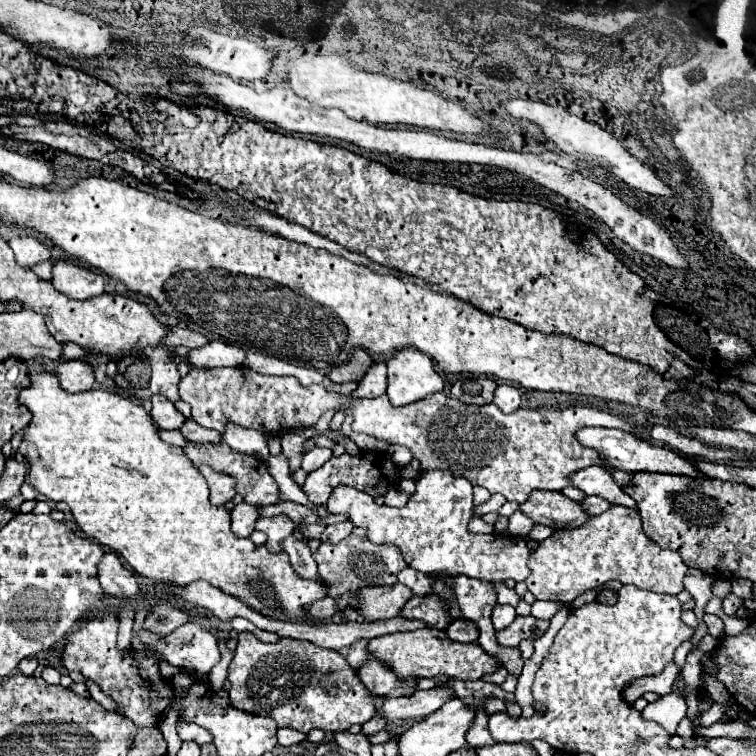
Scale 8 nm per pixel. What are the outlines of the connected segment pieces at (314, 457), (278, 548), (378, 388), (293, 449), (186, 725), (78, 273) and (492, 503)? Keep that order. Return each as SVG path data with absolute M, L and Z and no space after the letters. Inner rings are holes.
M315 446L309 452L305 452L305 456L303 456L303 470L305 472L313 472L315 468L323 466L329 458L331 458L331 450L329 448Z
M279 514L279 516L273 516L273 518L259 518L255 522L255 530L265 532L267 534L265 548L273 554L279 554L279 552L283 552L283 540L293 534L295 522L289 516Z
M375 362L375 366L371 366L371 370L363 376L363 380L359 382L357 390L351 394L353 398L375 398L385 394L387 388L387 366L385 362Z
M285 434L285 436L281 438L283 454L285 454L287 460L289 460L291 474L301 468L301 458L297 458L297 456L303 454L303 446L301 446L301 444L303 444L303 438L301 438L299 434Z
M183 718L177 722L177 732L179 732L181 740L193 740L197 744L207 744L207 742L213 740L207 730L203 730L201 726L197 726L193 722L187 722Z
M57 260L53 266L53 286L73 300L87 300L105 292L101 274L63 260Z
M491 494L491 498L479 506L479 514L487 514L487 512L497 512L505 502L503 494Z

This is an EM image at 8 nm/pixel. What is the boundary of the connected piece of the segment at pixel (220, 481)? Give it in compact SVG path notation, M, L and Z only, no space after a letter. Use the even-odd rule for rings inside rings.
M201 466L199 472L205 476L209 490L211 490L211 504L213 506L223 506L225 502L233 500L235 496L235 480L227 474L219 474L211 470L209 466Z

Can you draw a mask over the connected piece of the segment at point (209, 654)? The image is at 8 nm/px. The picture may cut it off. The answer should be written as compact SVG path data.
M183 624L167 636L151 634L151 630L141 628L139 640L161 654L171 666L183 668L187 672L209 674L211 668L221 660L217 638L199 624Z

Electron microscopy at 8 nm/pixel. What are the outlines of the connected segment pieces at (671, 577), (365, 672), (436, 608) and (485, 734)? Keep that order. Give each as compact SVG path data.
M611 506L607 512L599 516L591 516L579 528L555 530L547 540L539 542L539 548L529 558L529 568L531 568L531 574L525 580L529 592L533 592L537 600L553 600L561 604L569 604L583 592L609 580L619 580L621 584L633 584L637 588L659 592L659 594L679 594L683 590L683 578L689 572L679 552L661 550L643 534L641 518L637 510L627 506Z
M367 658L367 662L361 666L359 670L359 680L365 684L365 688L373 694L373 696L407 696L413 694L413 686L415 680L397 680L395 674L391 672L391 668L387 668L383 662L379 662L377 658Z
M433 592L427 596L413 596L411 600L407 600L407 606L401 608L399 616L407 620L423 620L427 622L427 626L437 630L445 630L451 622L451 618L447 618L443 602L439 602L439 598L435 598Z
M475 710L475 720L471 724L471 730L467 732L467 744L471 748L479 748L479 746L491 746L495 744L495 740L491 738L489 730L487 730L487 714L483 710Z

